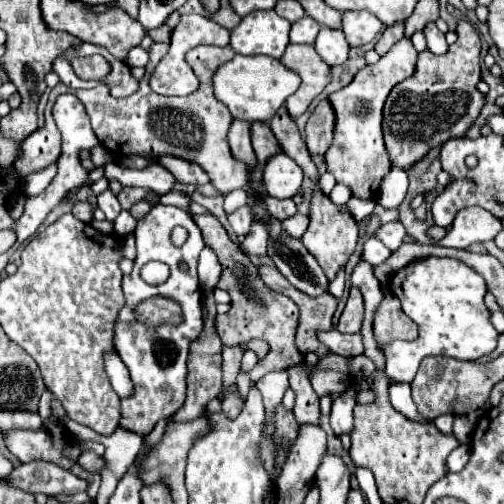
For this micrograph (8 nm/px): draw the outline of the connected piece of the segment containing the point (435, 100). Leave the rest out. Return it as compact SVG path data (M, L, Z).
M462 20L458 40L448 52L444 56L436 56L430 50L420 52L416 72L396 84L386 100L382 130L392 164L408 170L414 162L426 156L430 148L450 138L464 136L484 106L484 96L476 88L480 80L480 36L466 20Z

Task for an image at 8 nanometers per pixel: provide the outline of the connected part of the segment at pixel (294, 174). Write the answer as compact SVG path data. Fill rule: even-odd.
M284 152L272 156L264 166L264 188L274 198L292 198L302 186L302 170Z

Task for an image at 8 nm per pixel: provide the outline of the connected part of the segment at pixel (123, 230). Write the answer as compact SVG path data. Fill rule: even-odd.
M120 212L120 216L114 220L114 232L118 236L128 234L130 230L134 230L134 226L136 226L136 220L128 212Z

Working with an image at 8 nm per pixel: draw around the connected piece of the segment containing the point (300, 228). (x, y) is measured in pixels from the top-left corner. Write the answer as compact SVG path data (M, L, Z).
M301 213L282 221L284 230L294 238L301 238L309 225L309 218Z

